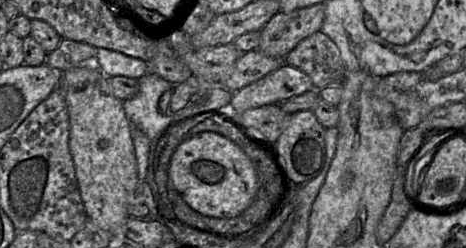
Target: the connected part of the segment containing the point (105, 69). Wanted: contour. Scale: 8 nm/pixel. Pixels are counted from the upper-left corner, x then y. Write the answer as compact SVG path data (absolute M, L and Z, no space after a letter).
M104 48L97 49L94 65L106 77L124 76L139 79L149 72L149 64L146 61Z

